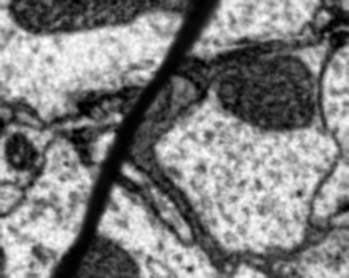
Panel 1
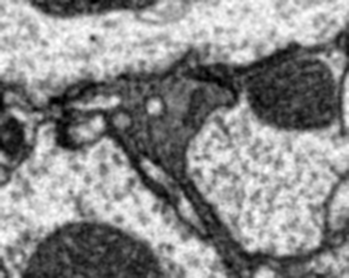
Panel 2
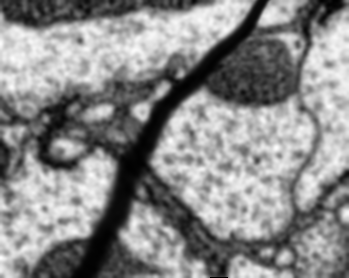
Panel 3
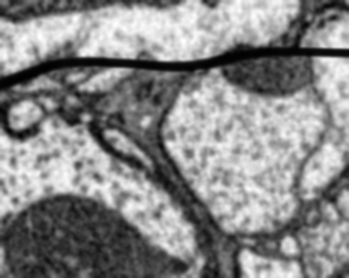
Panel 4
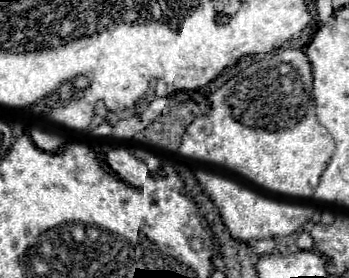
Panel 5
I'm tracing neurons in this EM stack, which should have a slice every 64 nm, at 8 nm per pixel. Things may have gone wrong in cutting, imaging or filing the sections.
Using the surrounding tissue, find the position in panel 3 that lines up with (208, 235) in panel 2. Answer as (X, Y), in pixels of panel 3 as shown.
(167, 216)

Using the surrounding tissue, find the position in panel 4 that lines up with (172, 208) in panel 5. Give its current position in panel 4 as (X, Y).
(158, 199)

